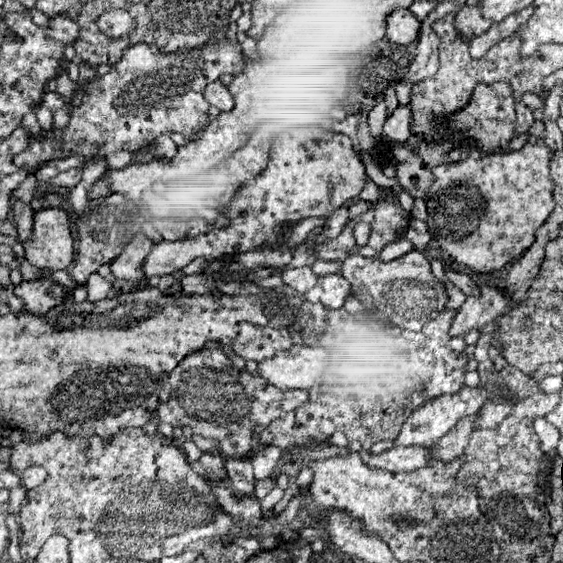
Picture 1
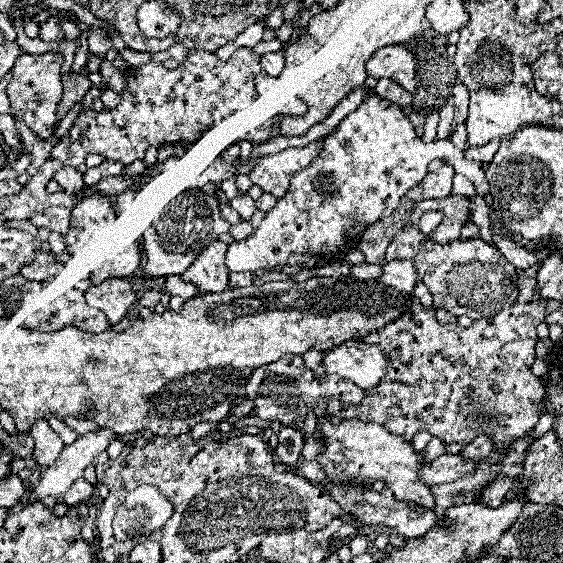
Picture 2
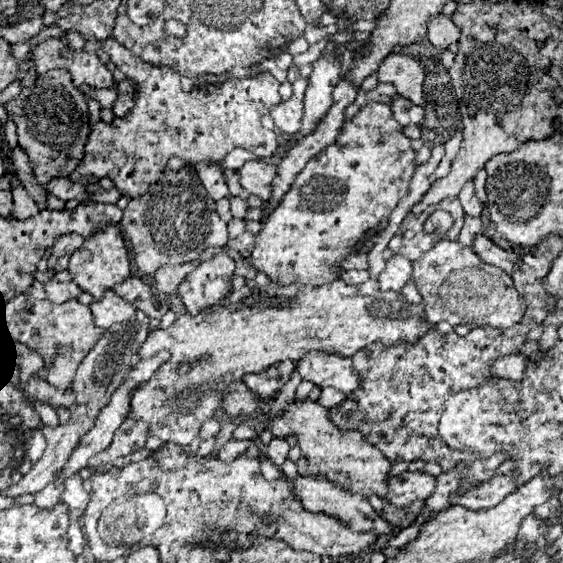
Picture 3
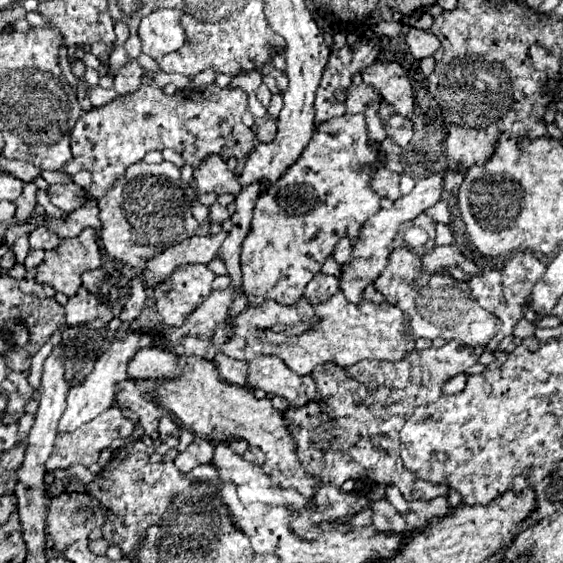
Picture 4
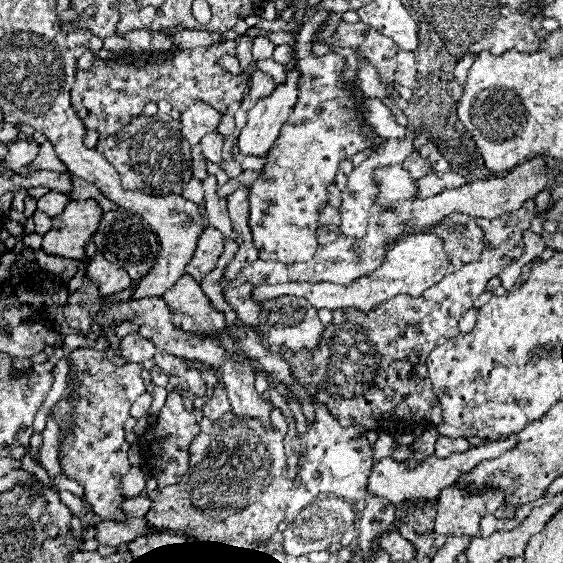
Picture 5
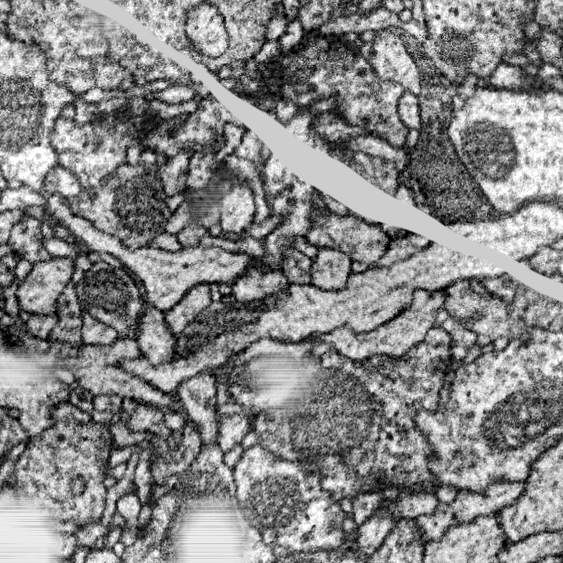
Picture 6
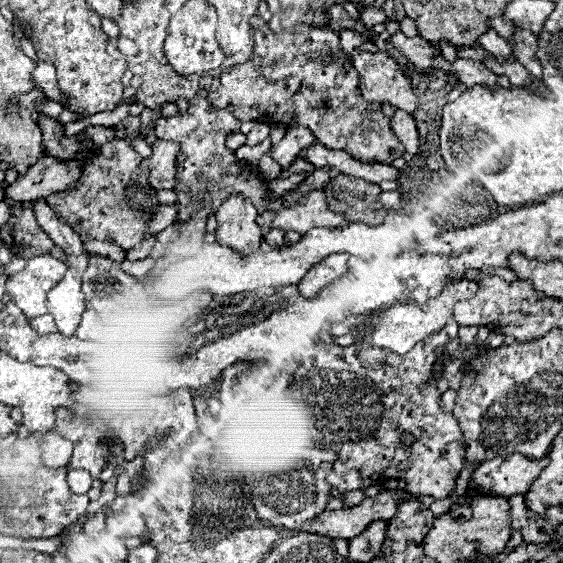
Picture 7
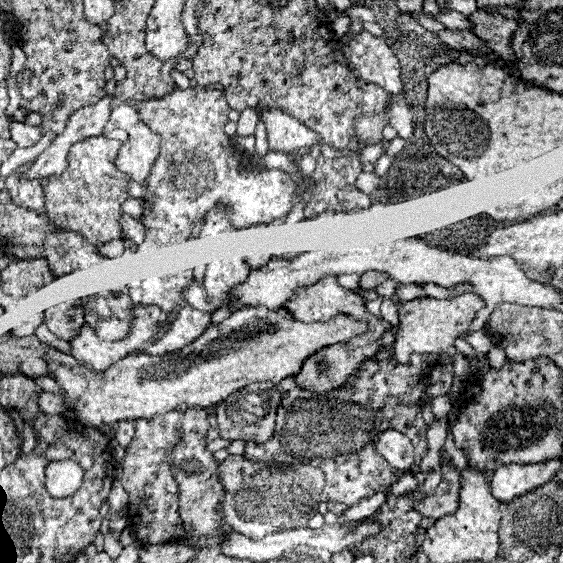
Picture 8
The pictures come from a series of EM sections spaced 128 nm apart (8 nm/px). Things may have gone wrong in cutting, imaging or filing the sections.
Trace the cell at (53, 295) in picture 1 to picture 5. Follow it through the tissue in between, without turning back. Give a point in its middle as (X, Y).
(112, 279)

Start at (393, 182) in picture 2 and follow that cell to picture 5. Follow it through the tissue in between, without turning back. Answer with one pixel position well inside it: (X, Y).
(325, 129)

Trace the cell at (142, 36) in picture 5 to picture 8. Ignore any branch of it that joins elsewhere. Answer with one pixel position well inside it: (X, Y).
(68, 58)

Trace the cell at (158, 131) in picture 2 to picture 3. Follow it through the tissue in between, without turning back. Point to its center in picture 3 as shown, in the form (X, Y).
(204, 126)

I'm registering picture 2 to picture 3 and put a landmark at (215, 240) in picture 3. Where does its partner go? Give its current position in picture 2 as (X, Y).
(219, 234)

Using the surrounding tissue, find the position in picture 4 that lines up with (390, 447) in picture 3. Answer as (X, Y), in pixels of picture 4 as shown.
(351, 456)

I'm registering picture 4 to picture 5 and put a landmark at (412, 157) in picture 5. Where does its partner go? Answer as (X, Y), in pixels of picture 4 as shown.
(405, 227)

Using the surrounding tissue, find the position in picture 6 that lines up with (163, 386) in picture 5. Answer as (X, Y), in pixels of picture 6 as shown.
(141, 438)

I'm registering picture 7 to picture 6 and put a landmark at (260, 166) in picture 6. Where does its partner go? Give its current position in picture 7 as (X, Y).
(263, 159)

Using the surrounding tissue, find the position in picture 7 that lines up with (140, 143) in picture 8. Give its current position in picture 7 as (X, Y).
(151, 153)

